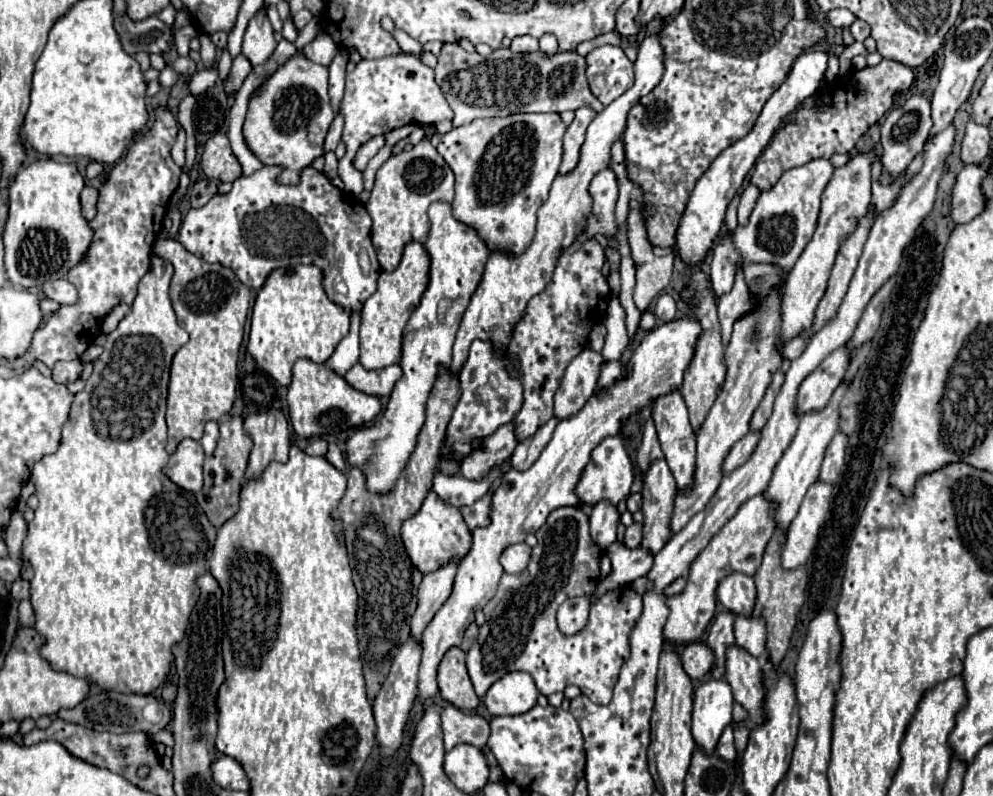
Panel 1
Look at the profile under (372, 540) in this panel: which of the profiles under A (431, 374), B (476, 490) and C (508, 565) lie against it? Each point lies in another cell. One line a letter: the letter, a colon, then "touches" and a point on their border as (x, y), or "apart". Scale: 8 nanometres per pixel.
A: touches (412, 451)
B: touches (432, 479)
C: apart

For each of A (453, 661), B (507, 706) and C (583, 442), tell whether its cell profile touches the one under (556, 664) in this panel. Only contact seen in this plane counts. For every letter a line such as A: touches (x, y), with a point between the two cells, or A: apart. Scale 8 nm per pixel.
A: touches (469, 677)
B: touches (511, 672)
C: touches (552, 511)

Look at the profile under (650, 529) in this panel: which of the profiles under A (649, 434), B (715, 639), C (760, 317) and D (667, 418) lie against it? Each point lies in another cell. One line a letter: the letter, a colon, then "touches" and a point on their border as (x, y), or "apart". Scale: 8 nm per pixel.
A: touches (651, 464)
B: apart
C: touches (671, 512)
D: touches (671, 473)

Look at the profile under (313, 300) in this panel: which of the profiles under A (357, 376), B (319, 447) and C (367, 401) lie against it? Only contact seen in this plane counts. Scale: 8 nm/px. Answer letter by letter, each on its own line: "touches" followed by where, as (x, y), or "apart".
A: apart
B: apart
C: touches (307, 359)

